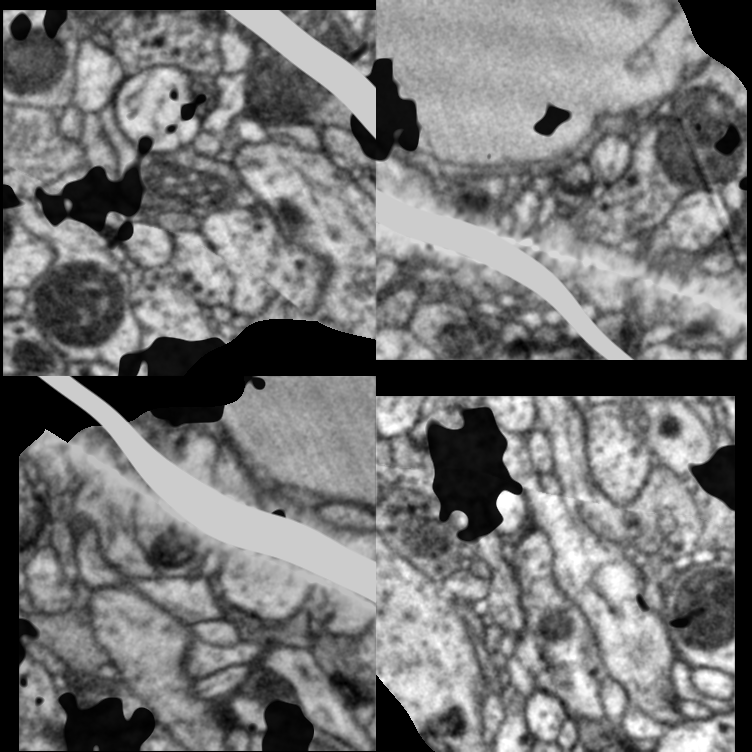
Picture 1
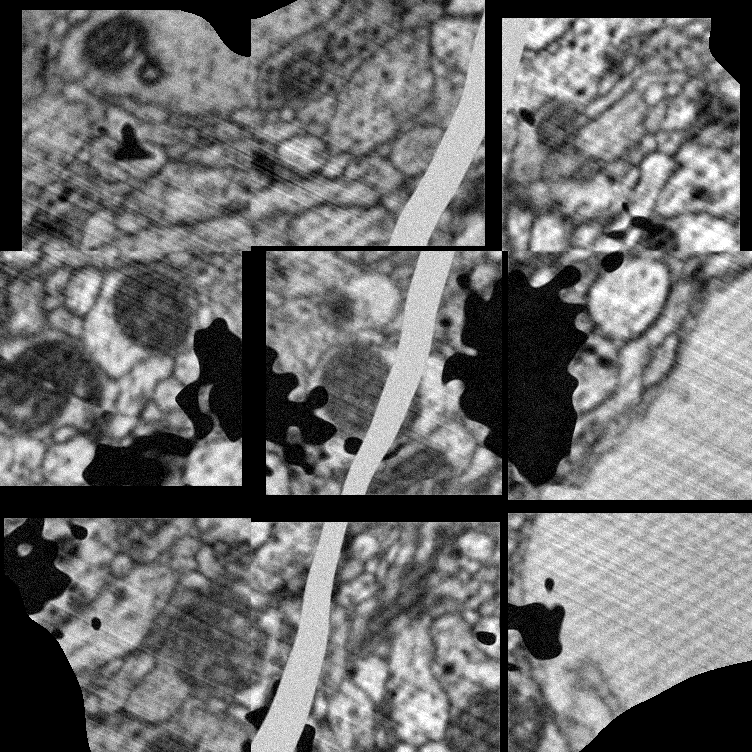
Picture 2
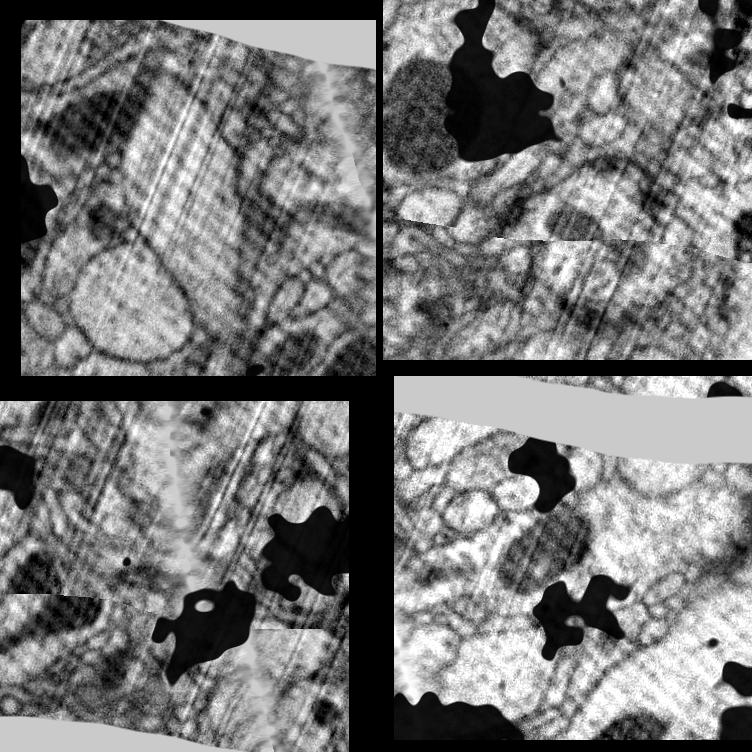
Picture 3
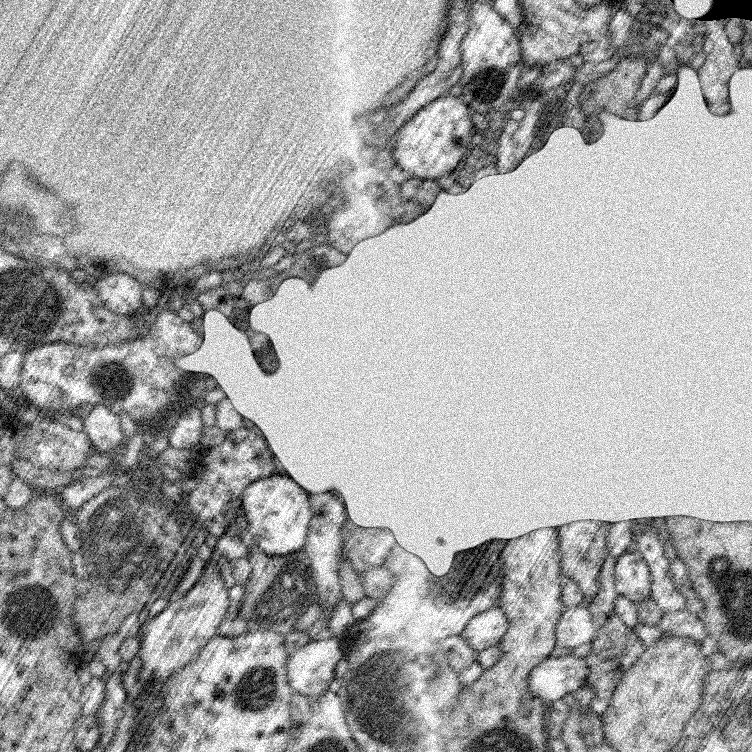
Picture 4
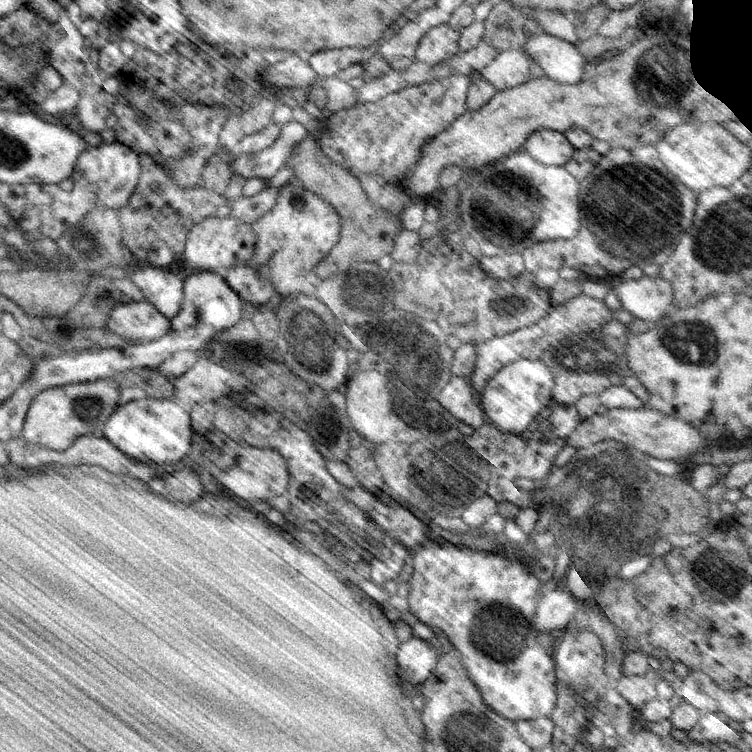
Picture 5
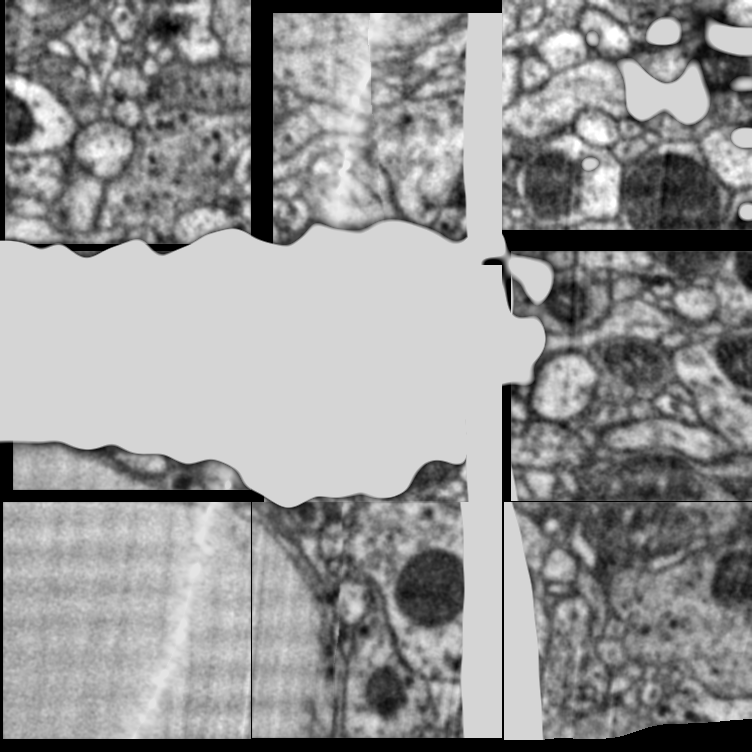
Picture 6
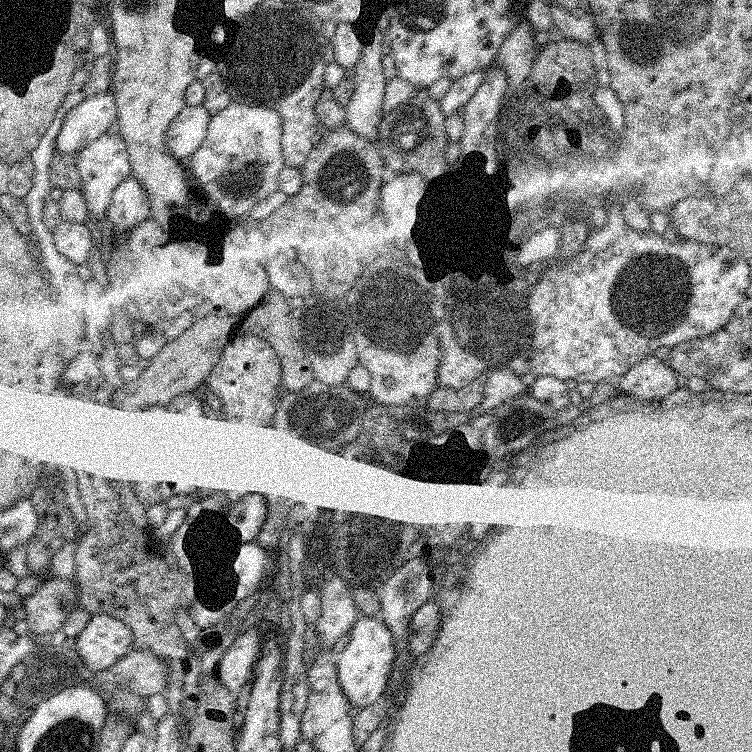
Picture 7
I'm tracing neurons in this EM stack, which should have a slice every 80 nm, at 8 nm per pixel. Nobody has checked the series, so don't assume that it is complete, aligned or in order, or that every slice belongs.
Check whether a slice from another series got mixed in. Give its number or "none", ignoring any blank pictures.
3

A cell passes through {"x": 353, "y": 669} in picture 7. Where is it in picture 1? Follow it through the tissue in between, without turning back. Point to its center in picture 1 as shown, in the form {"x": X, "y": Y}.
{"x": 270, "y": 586}

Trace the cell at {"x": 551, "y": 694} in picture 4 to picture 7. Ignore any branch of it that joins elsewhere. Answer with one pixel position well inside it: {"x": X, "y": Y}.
{"x": 85, "y": 123}

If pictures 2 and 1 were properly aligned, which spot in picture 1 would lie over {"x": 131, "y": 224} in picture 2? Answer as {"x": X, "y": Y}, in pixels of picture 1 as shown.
{"x": 612, "y": 695}

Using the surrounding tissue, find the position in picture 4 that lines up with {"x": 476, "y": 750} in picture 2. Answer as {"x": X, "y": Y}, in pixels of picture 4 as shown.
{"x": 8, "y": 326}

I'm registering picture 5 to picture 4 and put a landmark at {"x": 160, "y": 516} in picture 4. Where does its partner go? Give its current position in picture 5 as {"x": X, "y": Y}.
{"x": 574, "y": 502}

